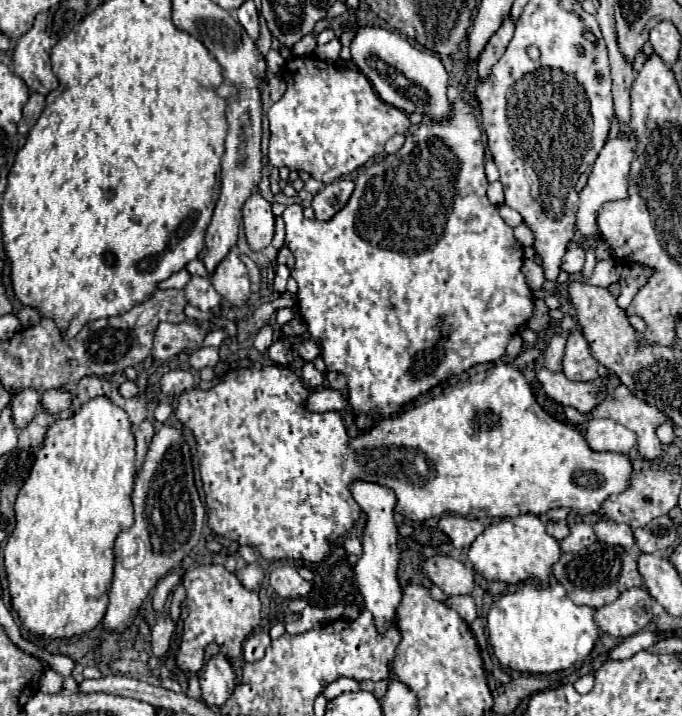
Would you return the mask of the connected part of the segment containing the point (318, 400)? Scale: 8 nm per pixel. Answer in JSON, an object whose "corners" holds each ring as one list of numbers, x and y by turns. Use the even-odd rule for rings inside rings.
{"corners":[[314,390,308,398,308,410,312,412,328,412,328,410,344,410,348,406,348,400,338,390]]}

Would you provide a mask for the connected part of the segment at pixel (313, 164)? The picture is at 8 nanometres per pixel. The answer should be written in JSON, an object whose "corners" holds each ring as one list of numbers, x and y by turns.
{"corners":[[296,56,284,64,282,78,286,82,284,96,270,106,270,164,276,168,288,166,290,170,308,172,312,178,332,184,346,174,352,174,374,156,384,154,384,144,394,134,404,134,410,128,408,116,380,100,374,88,366,82,364,74,350,68,340,68,320,60,318,56]]}

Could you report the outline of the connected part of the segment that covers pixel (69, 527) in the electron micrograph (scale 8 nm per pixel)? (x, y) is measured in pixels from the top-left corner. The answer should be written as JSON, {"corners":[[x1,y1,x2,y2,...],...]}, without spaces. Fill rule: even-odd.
{"corners":[[100,396,94,398,90,402,86,402,82,406,80,412,76,412,70,420,58,420,56,424,50,426,44,446,42,450,36,454,32,472,28,476,28,480,24,482,24,486,18,492,16,498,16,528,8,538,8,544,4,548,4,558,6,558,6,574,8,574,8,590,10,590,10,598,12,598,12,608,18,612,20,622,24,624,24,628,34,634,40,636,44,640,64,640,64,638,74,638,74,636,82,636,90,630,94,630,106,612,108,600,106,594,110,590,112,584,112,574,114,574,114,542,116,536,124,530,132,526,132,484,134,484,134,474,136,474,136,460,134,460,134,436,132,436,132,424,128,420,128,414,114,406,108,398]]}

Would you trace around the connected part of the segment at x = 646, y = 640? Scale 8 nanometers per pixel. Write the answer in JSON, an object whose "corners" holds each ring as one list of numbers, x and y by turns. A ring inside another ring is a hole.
{"corners":[[642,630,642,632,638,632,638,634,626,638,626,640,624,640,622,644,618,644,614,650,610,650,610,658,612,658,612,660,626,660,626,658,634,656,634,654,640,652,640,650,648,650,648,648,654,646,660,638,662,638,660,632,646,632,646,630]]}

